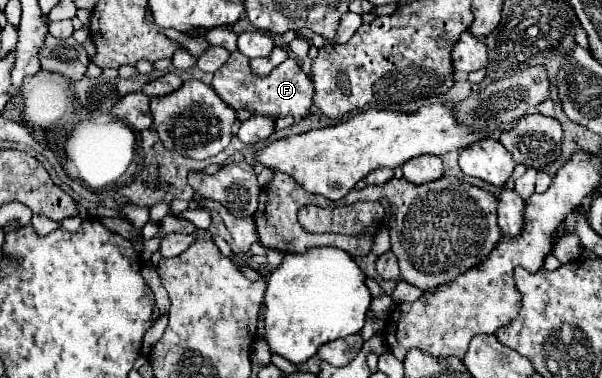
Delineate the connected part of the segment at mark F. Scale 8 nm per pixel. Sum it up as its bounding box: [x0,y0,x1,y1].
[211,50,313,118]

